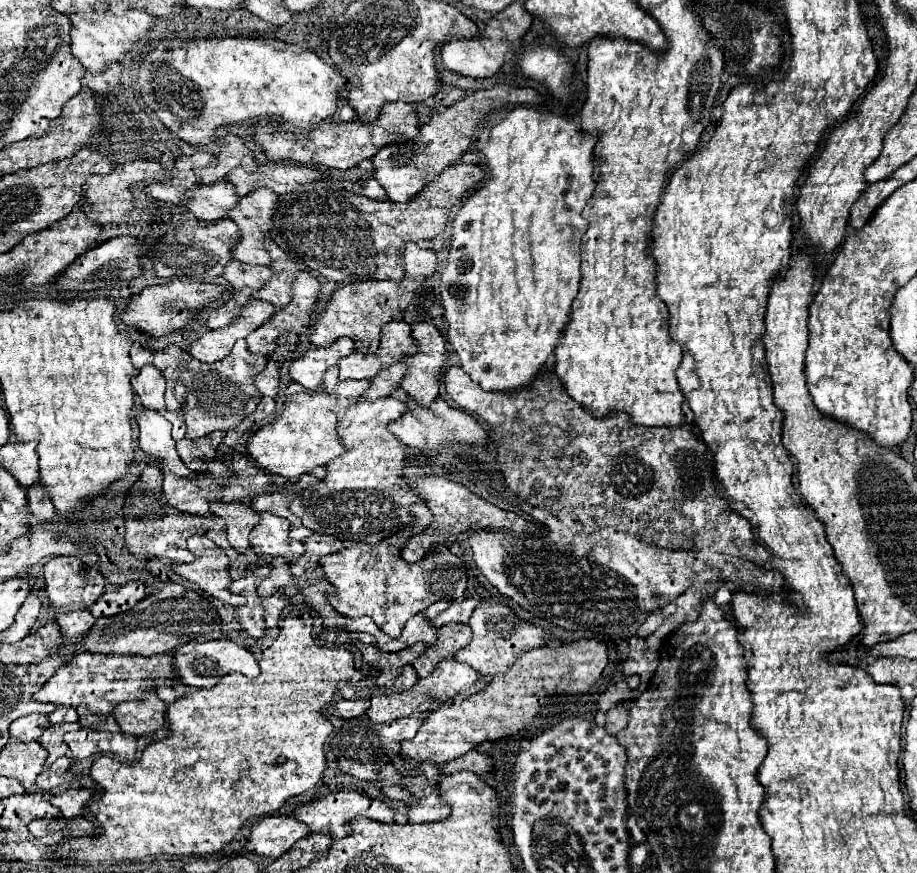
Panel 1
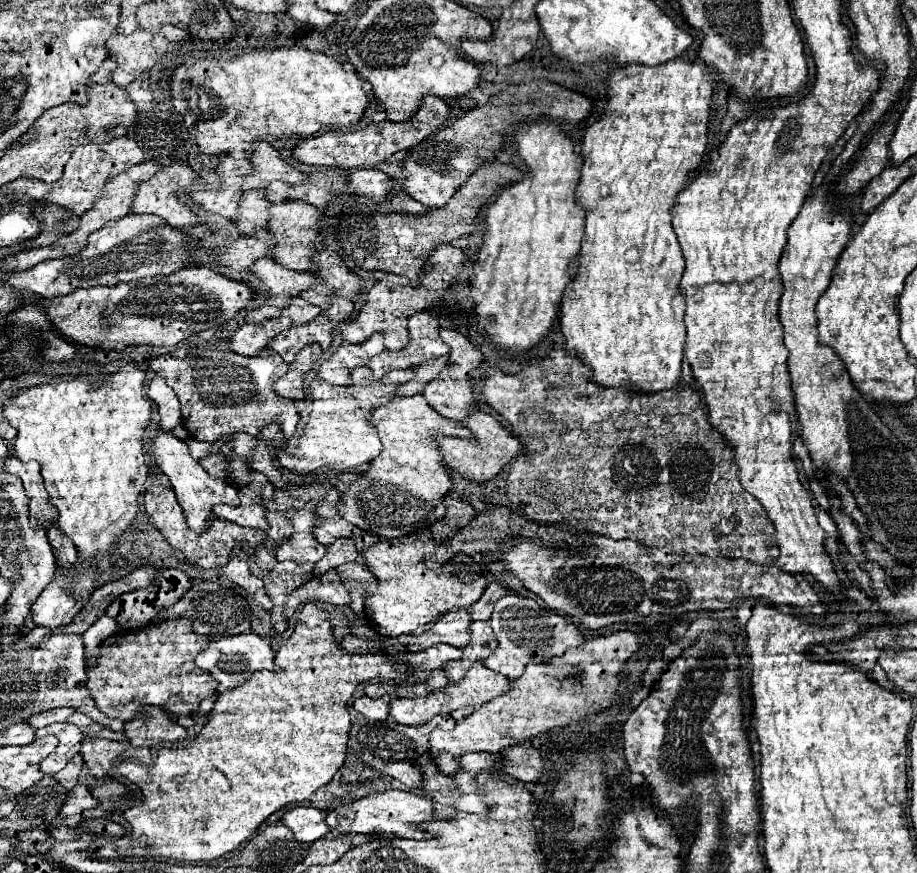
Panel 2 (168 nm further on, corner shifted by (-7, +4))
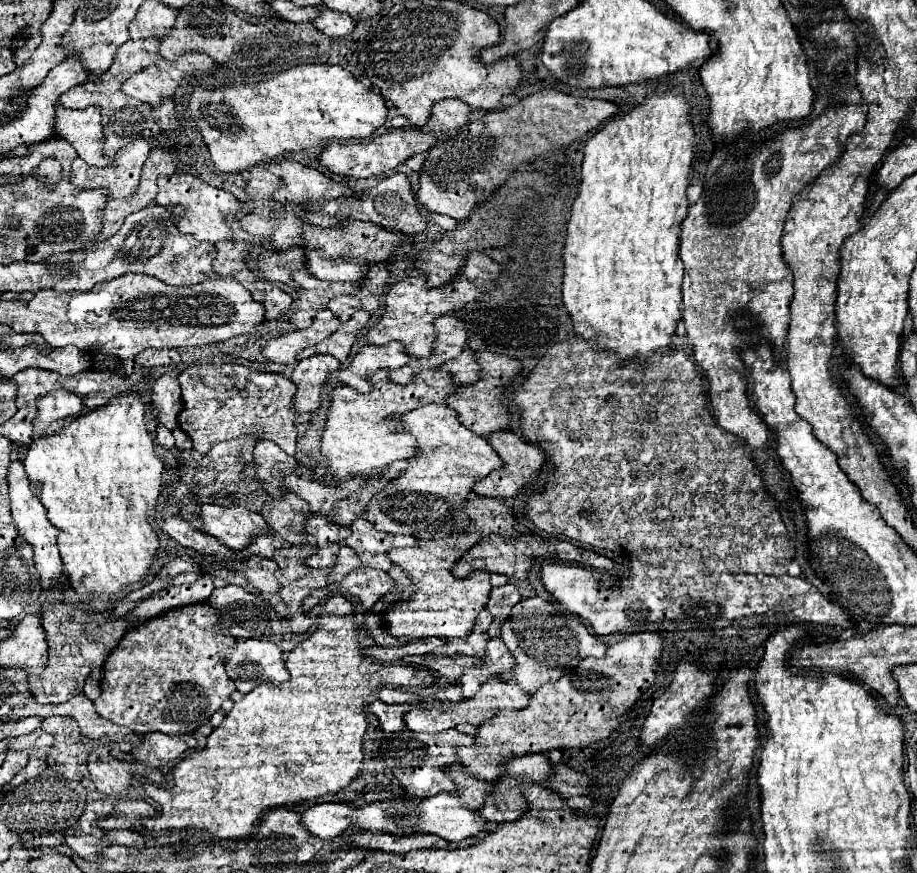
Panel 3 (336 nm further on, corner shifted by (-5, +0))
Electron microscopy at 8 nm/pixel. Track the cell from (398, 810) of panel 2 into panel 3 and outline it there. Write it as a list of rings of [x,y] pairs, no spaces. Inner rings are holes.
[[[439,793],[433,799],[421,801],[419,833],[433,833],[445,841],[463,841],[487,831],[487,819],[479,811],[467,809],[457,795]]]

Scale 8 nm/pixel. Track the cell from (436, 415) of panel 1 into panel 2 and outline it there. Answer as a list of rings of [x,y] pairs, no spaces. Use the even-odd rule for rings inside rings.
[[[475,409],[471,411],[471,415],[467,415],[467,419],[463,421],[463,427],[467,427],[473,433],[473,439],[457,439],[457,437],[445,437],[445,435],[437,435],[437,443],[439,449],[443,453],[443,459],[449,467],[453,467],[455,471],[459,471],[463,477],[469,477],[473,481],[489,481],[491,477],[495,477],[503,465],[507,465],[513,457],[519,455],[521,451],[521,443],[491,415]]]

